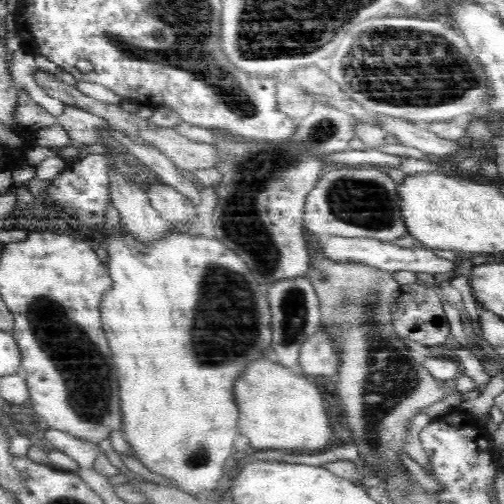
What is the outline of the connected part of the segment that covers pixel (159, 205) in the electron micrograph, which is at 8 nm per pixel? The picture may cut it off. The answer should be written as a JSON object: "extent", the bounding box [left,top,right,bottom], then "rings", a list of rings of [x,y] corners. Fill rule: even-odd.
{"extent":[146,181,197,224],"rings":[[[162,181],[149,184],[146,194],[154,210],[161,214],[164,220],[189,224],[195,221],[197,211],[192,202],[173,186]]]}

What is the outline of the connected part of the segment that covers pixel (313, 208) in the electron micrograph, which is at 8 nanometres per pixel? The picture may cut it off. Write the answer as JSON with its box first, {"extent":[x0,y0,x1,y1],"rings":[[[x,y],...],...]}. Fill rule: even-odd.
{"extent":[303,166,409,242],"rings":[[[376,166],[337,167],[325,171],[314,188],[308,193],[304,206],[303,227],[306,239],[310,241],[315,241],[320,237],[342,236],[396,242],[402,236],[409,234],[402,218],[402,209],[400,209],[398,184],[389,178],[387,171]]]}

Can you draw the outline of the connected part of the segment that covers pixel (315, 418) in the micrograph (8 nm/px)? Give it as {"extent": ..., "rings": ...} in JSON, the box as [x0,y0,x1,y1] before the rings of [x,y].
{"extent":[235,362,334,450],"rings":[[[260,362],[248,367],[248,374],[235,382],[235,401],[240,410],[238,430],[258,450],[324,450],[334,433],[330,429],[324,398],[320,390],[310,382],[309,376],[294,374],[278,364]]]}

